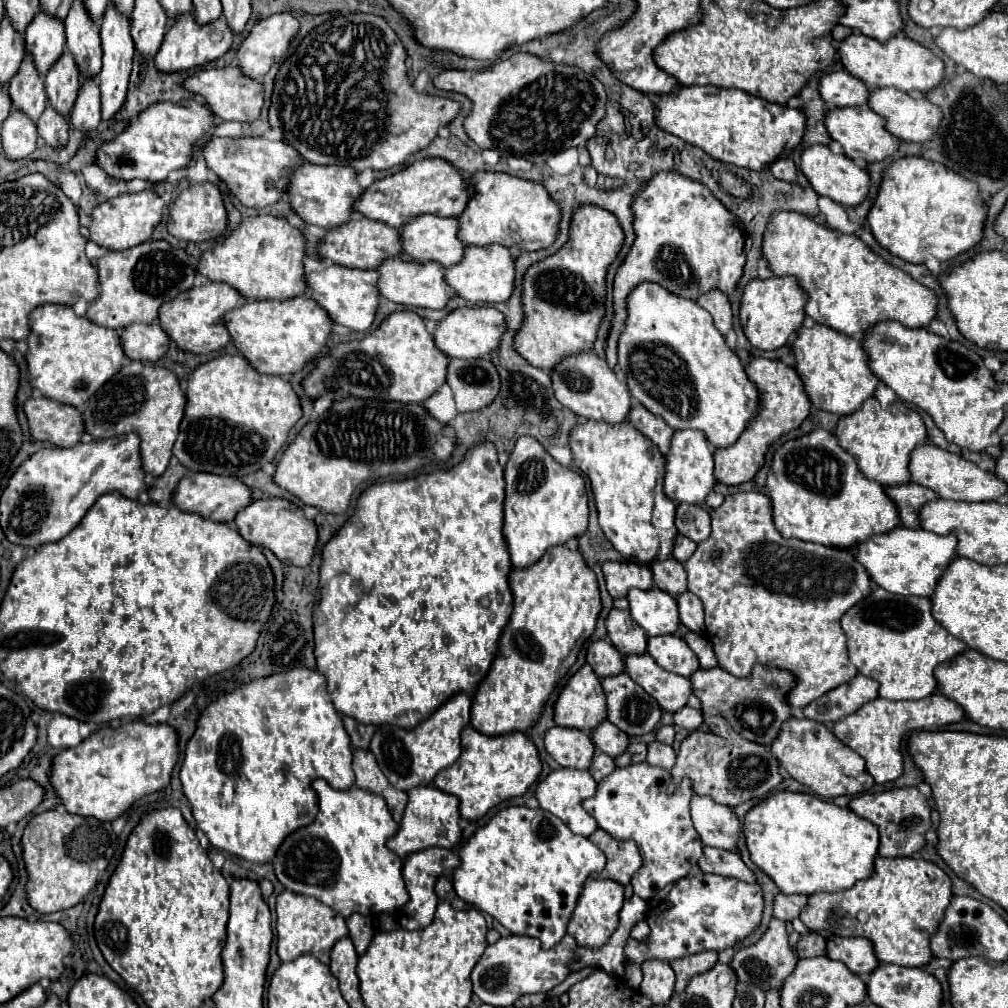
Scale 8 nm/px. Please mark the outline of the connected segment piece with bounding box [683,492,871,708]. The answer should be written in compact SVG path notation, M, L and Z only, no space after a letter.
M735 492L725 496L725 502L711 510L711 534L707 540L697 544L697 550L691 554L691 558L683 564L687 570L687 590L693 592L695 596L701 598L703 602L703 610L705 610L705 632L709 636L707 642L711 642L713 652L717 656L717 666L723 668L729 674L735 676L749 676L753 664L763 664L769 668L781 668L787 670L795 676L795 686L789 690L787 694L787 704L791 708L805 708L809 702L813 702L815 698L819 698L821 694L833 690L833 686L839 686L841 682L849 682L849 678L853 678L857 674L857 668L849 662L847 650L845 650L845 634L841 634L841 614L853 606L853 602L859 602L859 598L863 598L865 594L869 594L871 590L871 582L869 582L869 574L865 574L863 566L857 566L857 562L853 562L853 554L849 550L841 550L841 548L827 548L821 544L809 544L803 540L795 540L795 538L783 538L777 528L773 526L773 518L771 518L771 510L769 510L769 498L761 492Z

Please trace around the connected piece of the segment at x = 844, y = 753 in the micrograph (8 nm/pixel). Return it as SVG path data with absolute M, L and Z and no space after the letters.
M789 718L773 740L771 752L793 780L811 788L823 798L865 794L875 784L871 774L865 770L865 760L859 758L857 752L849 750L843 742L837 742L837 738L833 738L831 730L825 724L809 718Z

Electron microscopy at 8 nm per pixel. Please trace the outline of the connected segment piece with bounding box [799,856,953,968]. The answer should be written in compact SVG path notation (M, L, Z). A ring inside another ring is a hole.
M877 856L873 874L867 880L855 882L849 890L807 896L807 906L799 918L815 932L827 930L835 936L863 936L871 940L879 962L921 968L933 958L929 954L929 934L937 930L951 896L951 880L939 866L913 856Z

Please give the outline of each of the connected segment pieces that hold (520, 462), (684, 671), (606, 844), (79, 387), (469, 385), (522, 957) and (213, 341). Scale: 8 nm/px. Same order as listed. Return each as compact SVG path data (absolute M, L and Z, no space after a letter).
M521 436L505 466L505 504L503 504L503 538L515 568L535 564L547 548L565 544L569 538L583 534L589 518L583 478L557 464L545 448L531 436Z
M675 634L665 636L649 636L647 638L647 654L665 670L675 672L679 676L689 676L699 668L695 654L689 650L685 640Z
M595 830L589 840L603 850L607 856L607 864L601 872L593 874L593 878L609 878L619 884L629 884L629 878L641 868L643 860L633 840L615 840L603 830Z
M43 304L37 306L35 310L31 310L29 314L29 336L27 336L27 352L25 352L25 360L27 360L27 368L29 368L29 384L45 398L61 402L61 404L69 404L79 408L83 402L87 402L91 398L91 394L95 394L123 364L125 364L125 354L121 350L119 344L119 332L117 330L109 330L109 328L101 328L93 322L89 322L87 318L79 318L69 306L57 306L57 304Z
M449 358L447 386L453 390L457 412L473 412L485 408L497 396L499 374L489 358Z
M567 934L557 946L543 950L537 938L529 936L507 936L499 938L495 944L489 944L475 964L471 972L473 982L473 994L479 996L481 1002L493 1004L493 1006L511 1006L517 998L523 994L537 994L537 992L549 992L557 984L561 984L567 974L567 962L573 954L575 940Z
M207 282L199 288L185 290L175 298L163 302L157 320L163 332L177 344L177 348L191 354L209 354L225 348L231 342L229 332L221 326L221 318L241 300L241 294L237 294L237 290L233 290L231 286L225 286L223 282Z

